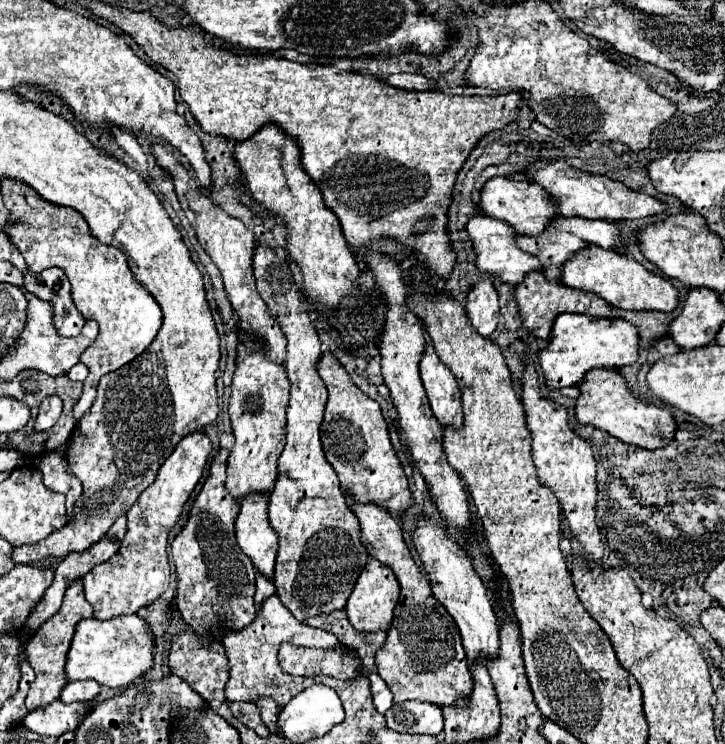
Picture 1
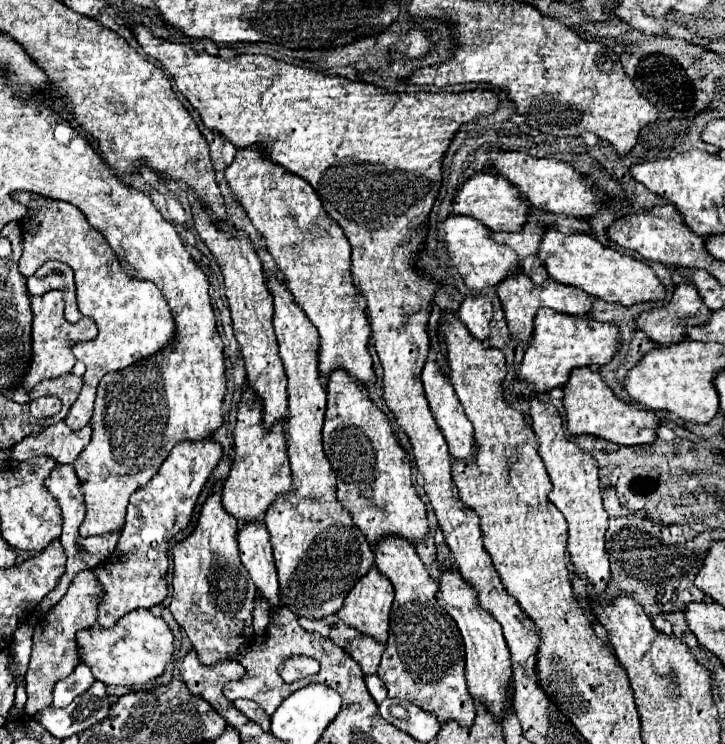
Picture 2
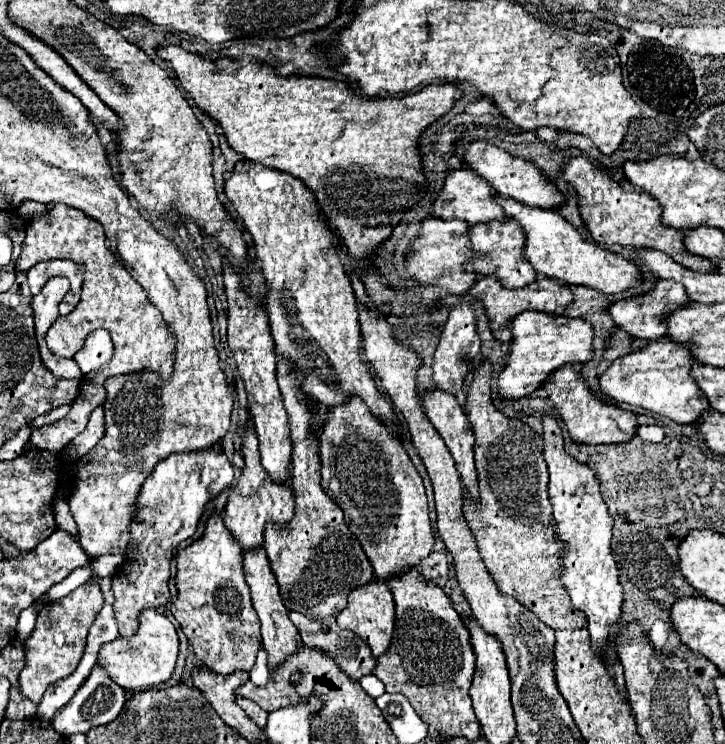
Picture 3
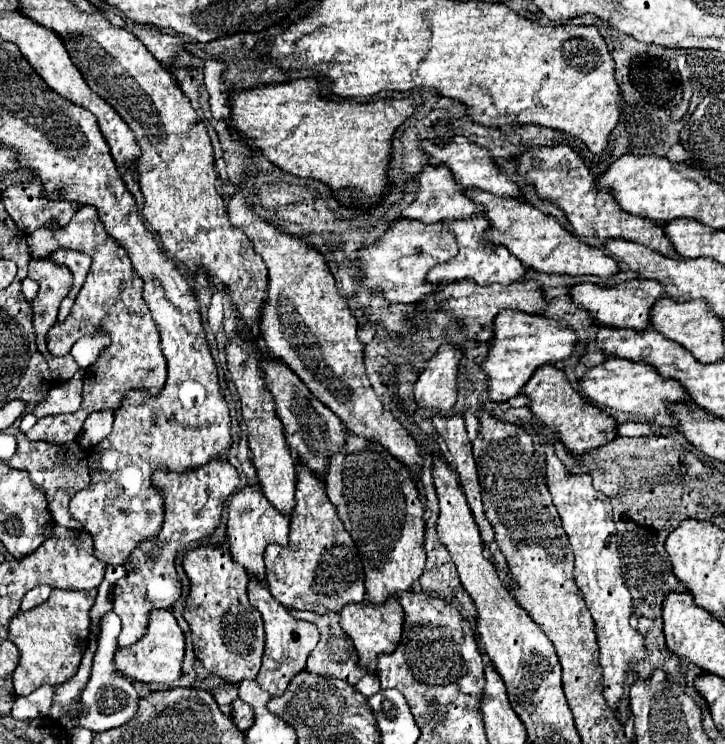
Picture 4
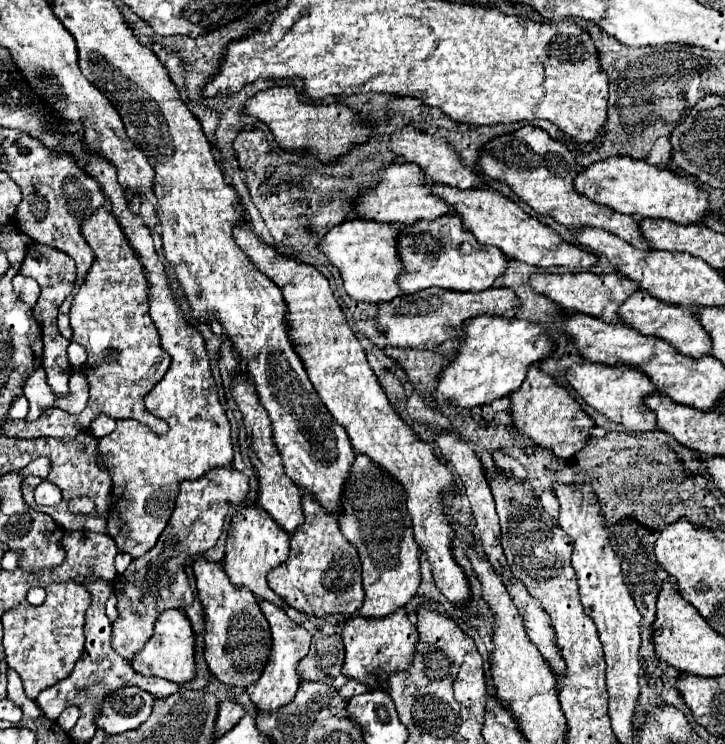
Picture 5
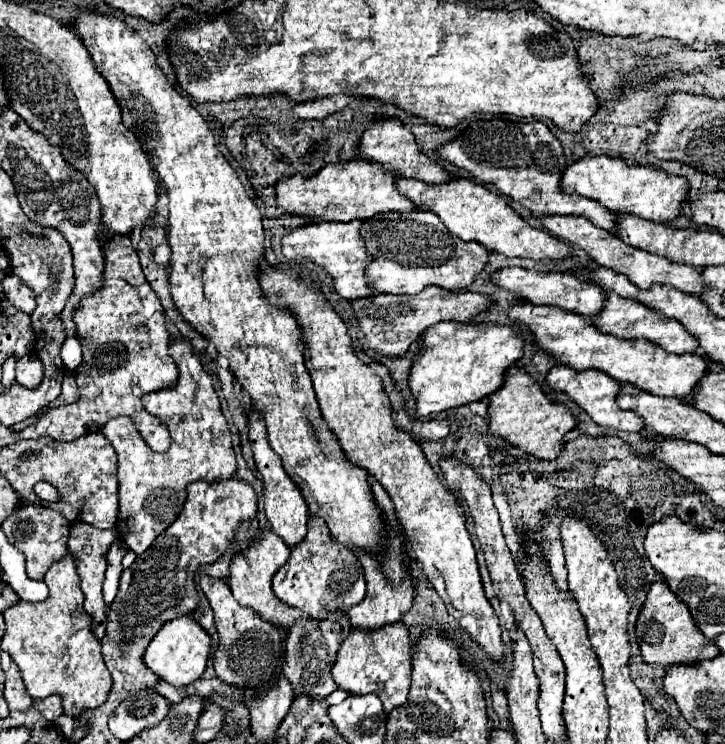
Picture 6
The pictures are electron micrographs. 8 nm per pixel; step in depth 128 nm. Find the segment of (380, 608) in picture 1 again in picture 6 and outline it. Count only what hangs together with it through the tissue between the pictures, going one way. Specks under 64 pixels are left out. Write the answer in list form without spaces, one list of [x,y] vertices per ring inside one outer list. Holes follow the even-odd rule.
[[[394,622],[372,632],[352,630],[342,642],[338,658],[332,666],[332,678],[340,690],[350,694],[376,694],[384,704],[384,712],[392,712],[394,708],[406,704],[410,672],[410,640],[402,622]]]

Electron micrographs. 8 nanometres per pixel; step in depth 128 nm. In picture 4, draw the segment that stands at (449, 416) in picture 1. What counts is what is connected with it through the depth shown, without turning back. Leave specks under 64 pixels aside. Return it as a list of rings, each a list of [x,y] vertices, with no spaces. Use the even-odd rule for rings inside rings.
[[[434,416],[432,424],[448,446],[448,452],[450,452],[454,464],[456,464],[456,472],[460,476],[460,484],[464,488],[468,506],[470,506],[470,510],[476,518],[476,524],[482,532],[482,540],[484,540],[486,548],[490,550],[490,554],[494,554],[494,552],[498,552],[498,544],[494,542],[494,528],[488,522],[488,518],[484,516],[482,488],[480,488],[480,482],[478,482],[476,462],[474,462],[474,456],[472,456],[472,444],[468,440],[464,420],[460,416],[454,416],[454,418]]]

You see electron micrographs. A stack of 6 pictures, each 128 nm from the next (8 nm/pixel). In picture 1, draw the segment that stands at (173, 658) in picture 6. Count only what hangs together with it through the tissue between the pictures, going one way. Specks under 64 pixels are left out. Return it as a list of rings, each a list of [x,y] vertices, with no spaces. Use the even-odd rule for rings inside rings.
[[[138,614],[130,616],[116,616],[110,620],[82,620],[76,626],[76,634],[68,652],[66,660],[66,674],[68,682],[92,678],[102,686],[122,688],[130,686],[136,678],[144,676],[154,666],[154,648],[156,638],[144,618]]]

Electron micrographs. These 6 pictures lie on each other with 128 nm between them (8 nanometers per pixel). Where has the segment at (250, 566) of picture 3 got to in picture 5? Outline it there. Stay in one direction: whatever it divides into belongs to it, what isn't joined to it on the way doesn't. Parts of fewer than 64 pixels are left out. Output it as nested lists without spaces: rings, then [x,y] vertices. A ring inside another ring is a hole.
[[[258,602],[258,604],[260,604],[260,608],[270,624],[270,630],[272,630],[272,656],[270,656],[268,668],[262,672],[260,680],[250,684],[246,688],[246,692],[258,712],[270,714],[270,712],[276,712],[280,706],[286,706],[294,700],[298,684],[300,684],[300,680],[296,676],[296,664],[298,664],[298,660],[302,660],[308,654],[310,634],[302,626],[288,620],[288,616],[282,608],[276,608],[274,604],[268,604],[268,602]]]

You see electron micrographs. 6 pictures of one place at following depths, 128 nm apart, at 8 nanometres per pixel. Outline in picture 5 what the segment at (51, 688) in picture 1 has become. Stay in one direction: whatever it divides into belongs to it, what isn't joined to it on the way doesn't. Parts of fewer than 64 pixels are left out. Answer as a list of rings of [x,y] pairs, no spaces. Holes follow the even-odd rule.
[[[66,580],[66,582],[52,582],[48,586],[48,596],[46,602],[40,606],[32,606],[32,604],[18,604],[16,608],[10,608],[8,612],[4,612],[2,616],[2,624],[4,624],[4,654],[6,654],[6,662],[12,670],[16,670],[24,682],[24,692],[28,698],[34,700],[34,696],[38,696],[42,690],[50,688],[52,684],[64,680],[70,676],[76,660],[84,654],[84,612],[88,606],[88,592],[84,586],[78,586],[78,582],[74,580]]]

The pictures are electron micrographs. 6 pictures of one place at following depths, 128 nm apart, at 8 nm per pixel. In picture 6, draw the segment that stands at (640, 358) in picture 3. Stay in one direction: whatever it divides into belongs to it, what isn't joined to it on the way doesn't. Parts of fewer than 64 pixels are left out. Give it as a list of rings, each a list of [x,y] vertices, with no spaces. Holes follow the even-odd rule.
[[[554,366],[548,370],[546,374],[546,382],[552,390],[566,394],[570,400],[574,400],[590,418],[592,422],[596,422],[598,426],[604,428],[614,428],[614,430],[622,430],[622,432],[640,432],[644,428],[644,422],[638,414],[630,412],[630,410],[622,410],[616,404],[616,394],[620,390],[620,382],[612,380],[610,376],[606,376],[604,372],[596,372],[596,370],[584,370],[584,372],[576,372],[568,366]]]

